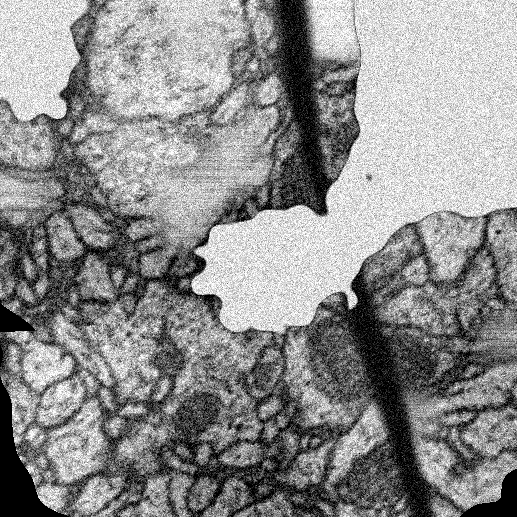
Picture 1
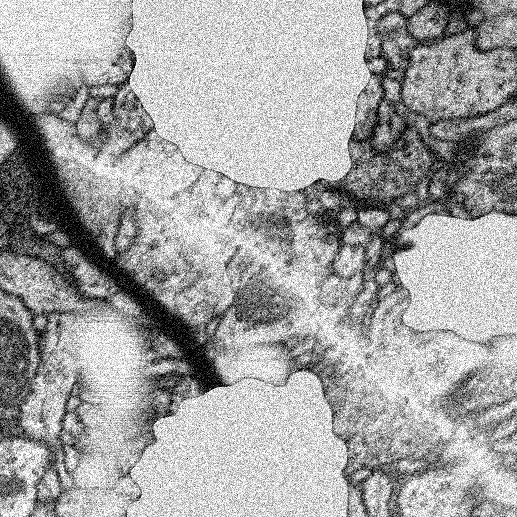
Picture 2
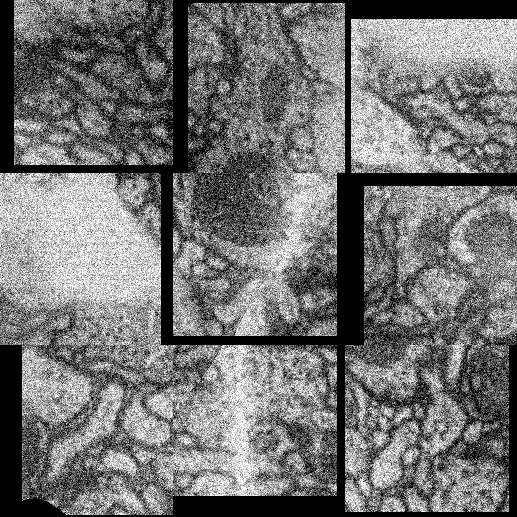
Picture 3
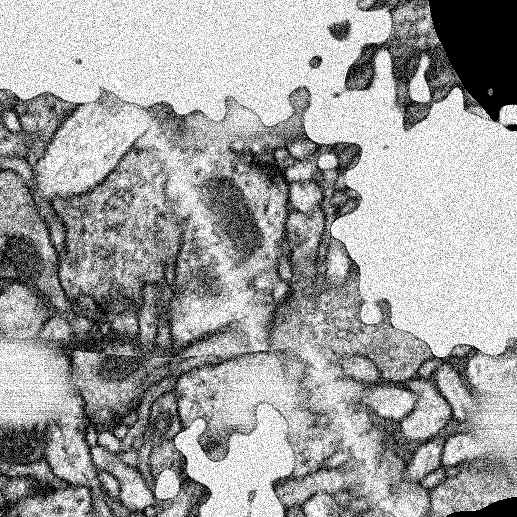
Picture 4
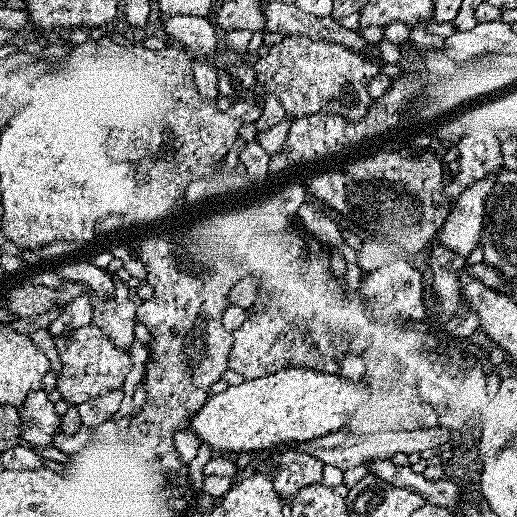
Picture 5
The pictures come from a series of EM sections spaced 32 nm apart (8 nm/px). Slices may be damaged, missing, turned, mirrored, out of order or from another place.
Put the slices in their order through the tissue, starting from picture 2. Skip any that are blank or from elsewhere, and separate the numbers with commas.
2, 4, 3, 5, 1

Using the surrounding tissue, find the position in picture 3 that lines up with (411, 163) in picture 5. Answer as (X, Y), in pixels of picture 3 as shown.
(385, 387)

